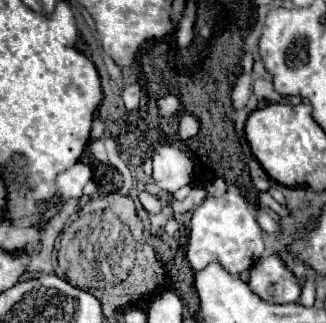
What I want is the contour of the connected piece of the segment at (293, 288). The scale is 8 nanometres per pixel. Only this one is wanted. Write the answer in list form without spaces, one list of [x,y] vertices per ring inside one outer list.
[[[268,256],[256,262],[256,266],[250,268],[248,286],[264,302],[292,304],[300,298],[298,280],[286,270],[278,256]]]

